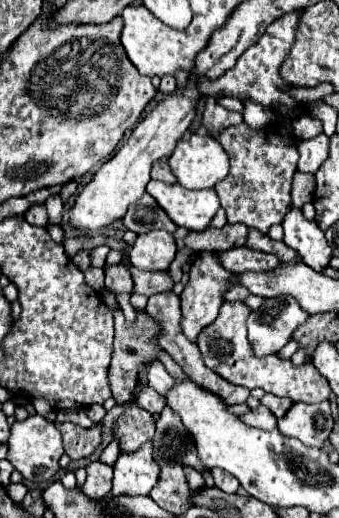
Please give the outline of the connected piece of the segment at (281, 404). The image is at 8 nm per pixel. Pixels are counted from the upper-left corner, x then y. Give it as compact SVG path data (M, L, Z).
M266 393L262 397L262 405L266 405L278 419L282 419L284 413L290 409L290 405L294 405L294 401L290 401L288 397L274 397L272 393Z

